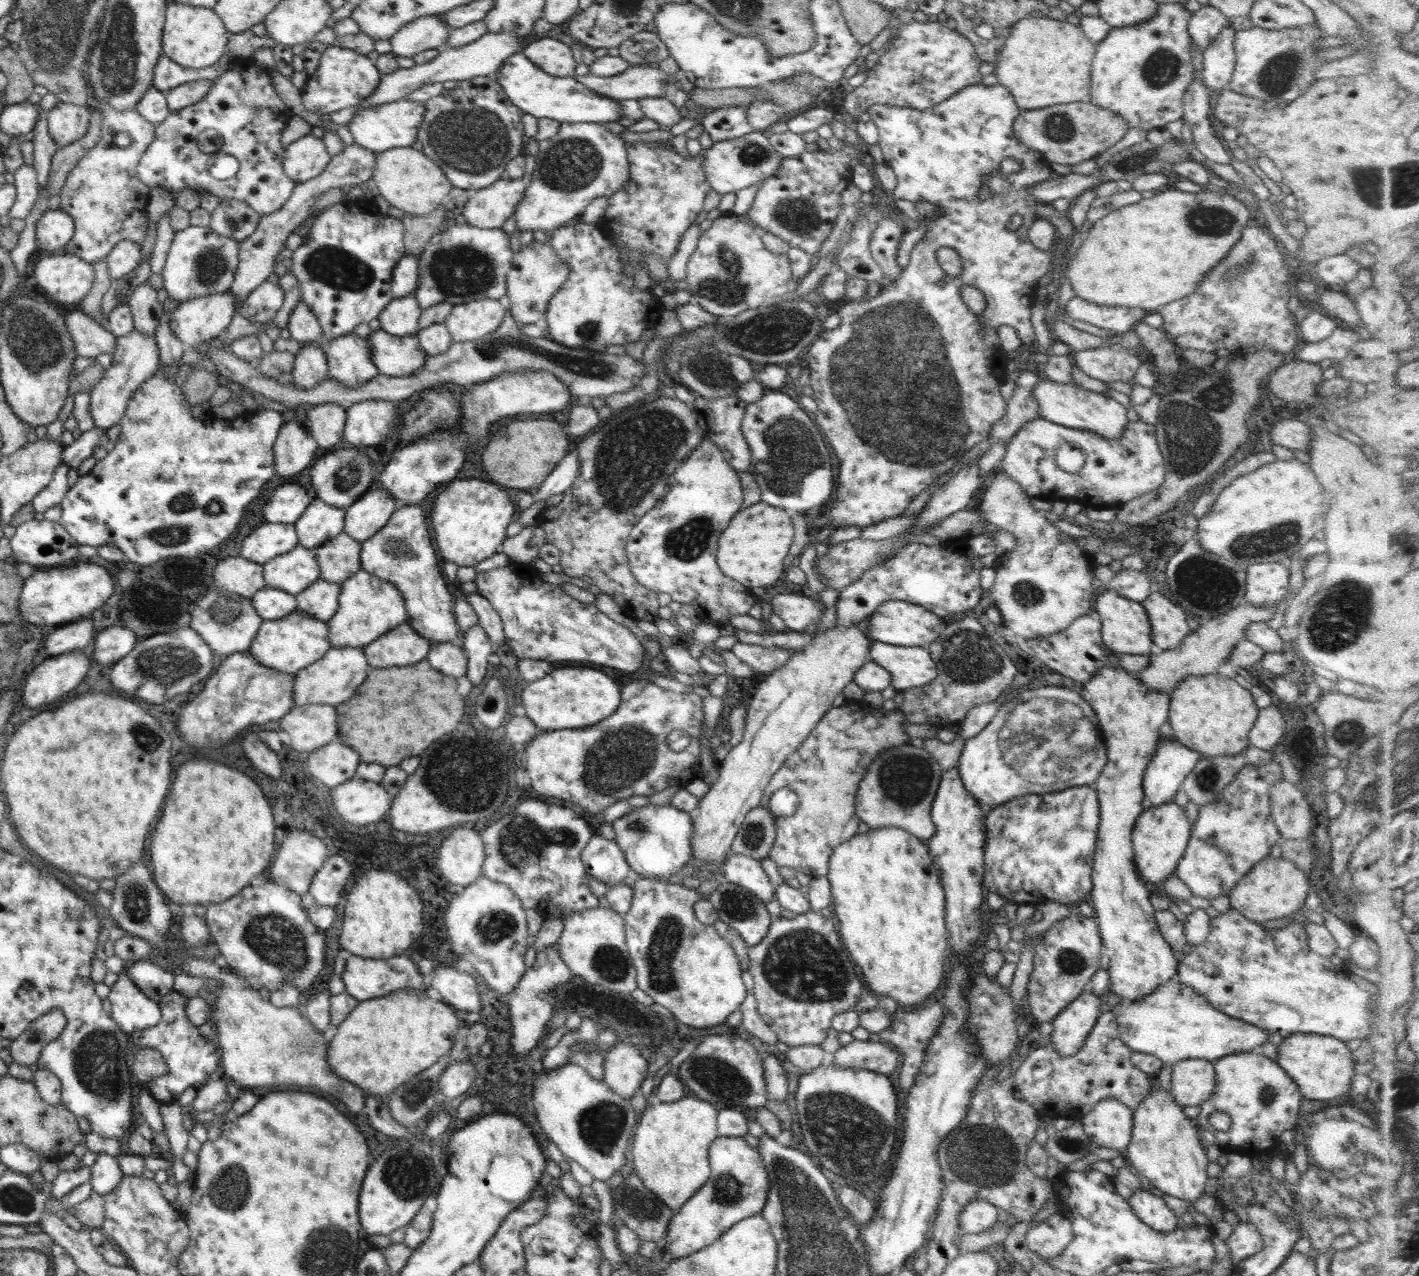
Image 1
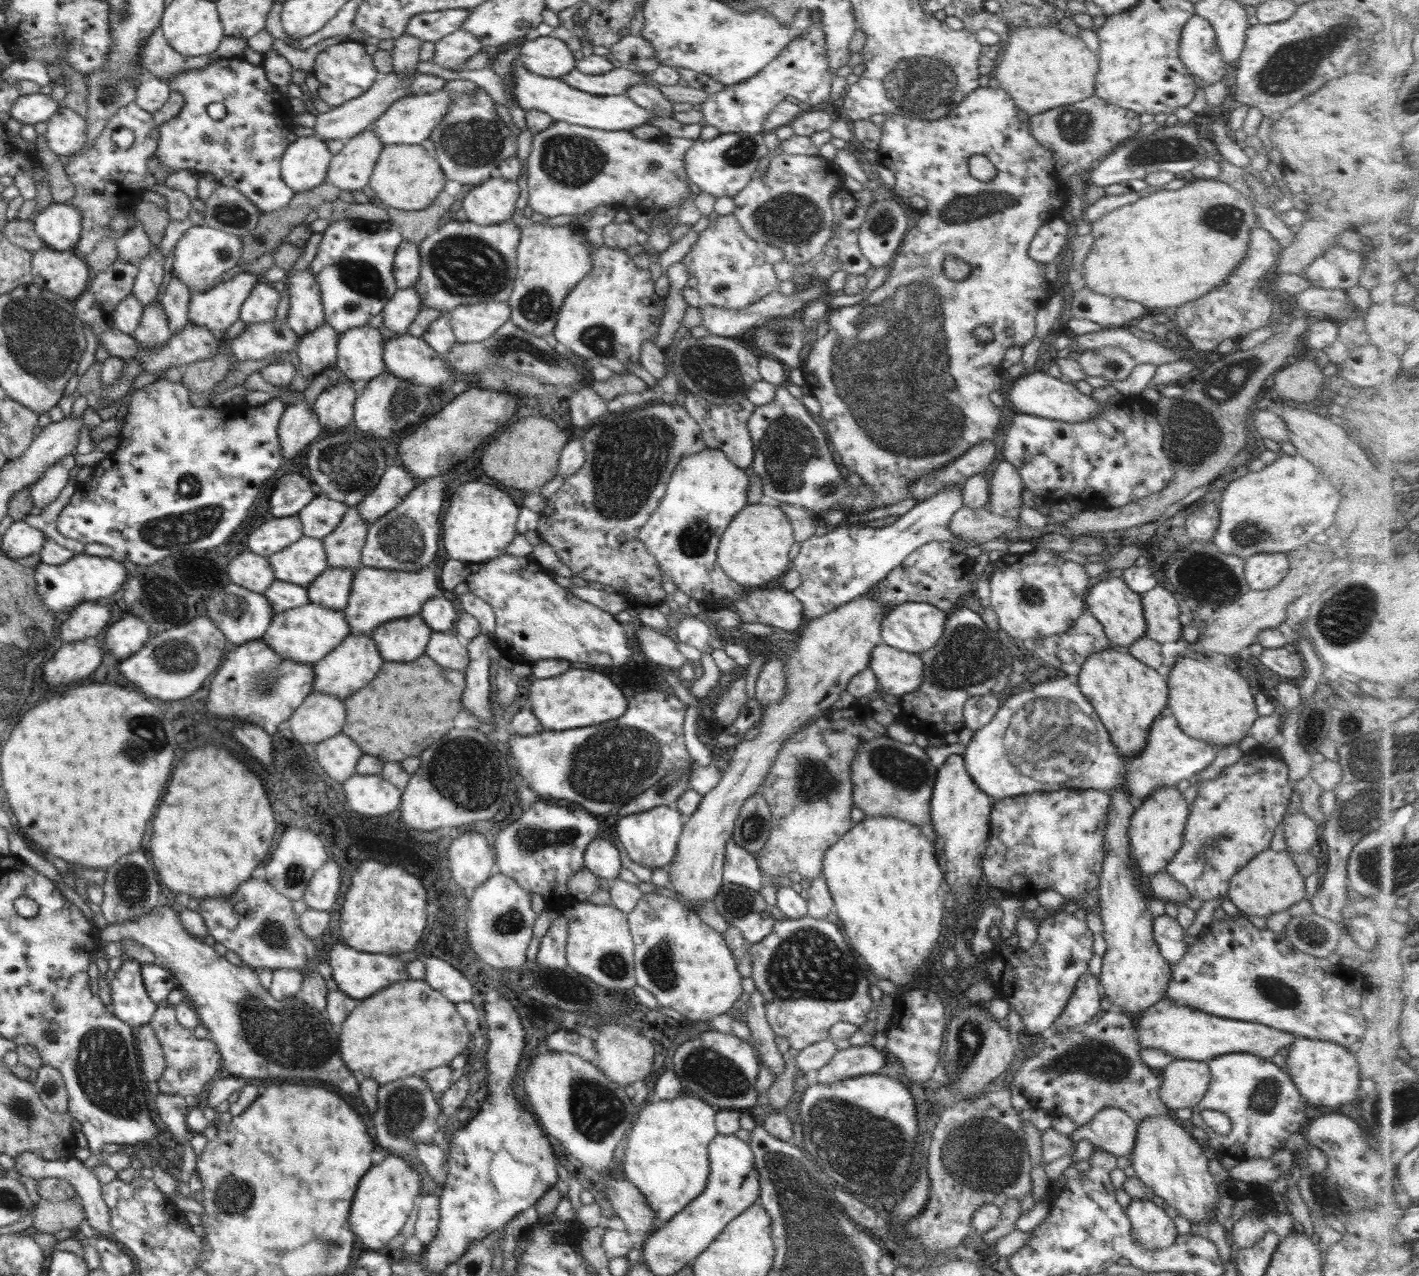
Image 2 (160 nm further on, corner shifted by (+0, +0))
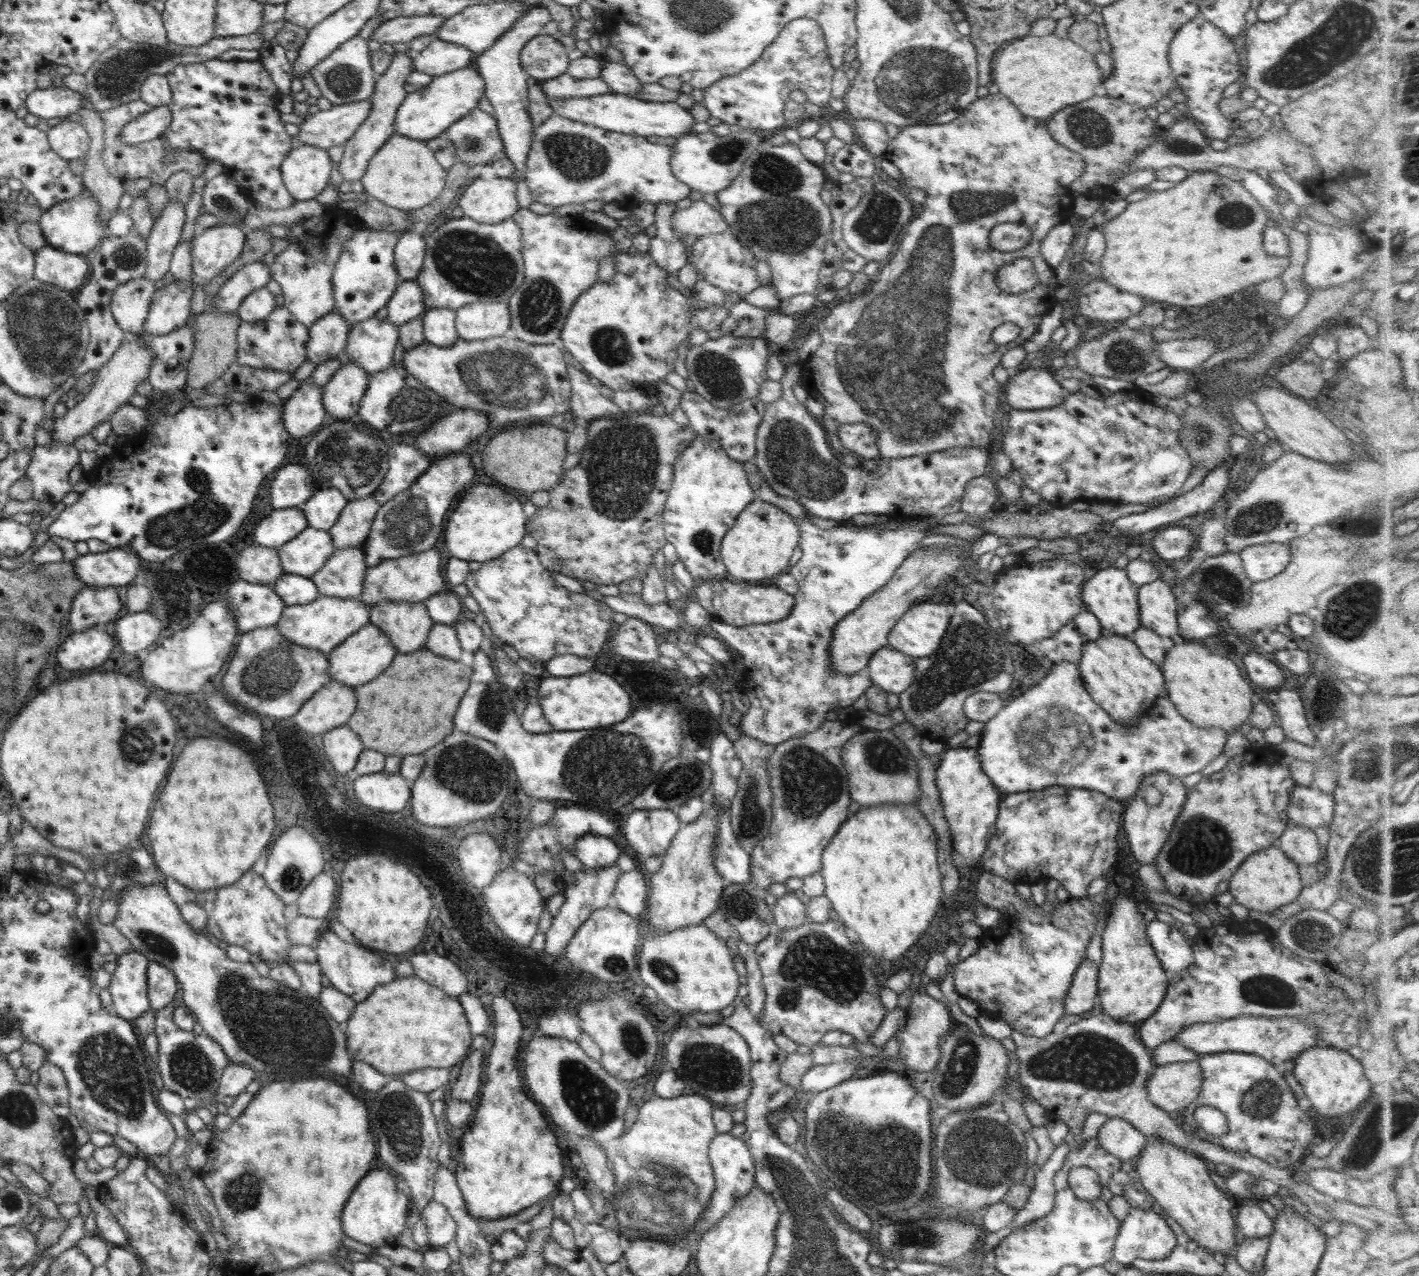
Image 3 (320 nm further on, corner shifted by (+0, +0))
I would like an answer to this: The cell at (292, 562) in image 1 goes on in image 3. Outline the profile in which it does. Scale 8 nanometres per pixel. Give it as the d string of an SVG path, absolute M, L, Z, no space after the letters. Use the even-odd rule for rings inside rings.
M306 527L277 550L284 573L306 578L316 574L335 552L331 534L312 527Z

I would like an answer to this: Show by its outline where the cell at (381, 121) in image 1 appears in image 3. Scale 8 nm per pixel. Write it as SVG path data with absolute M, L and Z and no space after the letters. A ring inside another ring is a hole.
M470 67L436 76L428 86L409 92L397 108L395 132L414 140L429 141L440 136L465 114L478 108L478 101L485 91L485 80Z

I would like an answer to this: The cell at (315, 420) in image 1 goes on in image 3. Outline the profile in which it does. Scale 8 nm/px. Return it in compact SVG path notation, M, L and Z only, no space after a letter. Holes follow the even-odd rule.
M350 361L342 365L322 387L324 410L340 421L354 419L366 392L369 375Z

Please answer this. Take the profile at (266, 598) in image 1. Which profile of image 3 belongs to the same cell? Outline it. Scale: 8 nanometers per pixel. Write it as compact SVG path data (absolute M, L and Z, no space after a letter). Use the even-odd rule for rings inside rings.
M283 573L276 580L274 590L281 596L286 607L308 604L316 600L319 595L319 590L311 578L298 576L297 574Z

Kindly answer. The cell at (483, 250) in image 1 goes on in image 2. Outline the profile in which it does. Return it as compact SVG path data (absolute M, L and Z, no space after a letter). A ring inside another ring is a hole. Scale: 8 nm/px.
M446 220L442 222L440 228L430 233L425 239L419 243L418 250L420 253L420 268L417 283L413 289L419 294L424 307L435 308L436 310L444 310L450 312L460 305L476 305L483 302L506 302L513 291L514 281L517 275L517 246L519 245L521 234L520 229L511 221L498 223L497 225L479 225L475 222L458 220Z

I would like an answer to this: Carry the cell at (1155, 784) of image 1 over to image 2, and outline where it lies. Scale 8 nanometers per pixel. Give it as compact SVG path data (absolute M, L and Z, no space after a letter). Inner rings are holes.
M1052 678L1013 695L1004 702L1004 706L1000 706L988 724L973 731L962 756L969 775L989 797L1000 800L1040 790L1062 789L1096 789L1110 795L1117 786L1125 784L1132 796L1144 799L1158 787L1176 786L1180 780L1194 779L1196 773L1210 766L1215 759L1217 747L1184 734L1173 715L1166 712L1158 715L1151 724L1146 746L1141 753L1127 761L1111 741L1107 728L1088 698L1080 692L1076 681L1066 678Z

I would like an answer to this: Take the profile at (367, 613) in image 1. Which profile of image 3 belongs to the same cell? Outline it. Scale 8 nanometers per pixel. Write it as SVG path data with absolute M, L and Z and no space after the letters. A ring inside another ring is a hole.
M436 548L404 555L400 558L383 560L380 564L367 567L360 600L371 609L380 601L417 602L445 590L446 582L440 573L442 558Z

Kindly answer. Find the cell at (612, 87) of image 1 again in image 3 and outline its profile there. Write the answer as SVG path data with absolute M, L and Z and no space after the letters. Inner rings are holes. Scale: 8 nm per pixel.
M567 73L543 81L542 88L548 98L584 98L612 92L600 77L574 78Z

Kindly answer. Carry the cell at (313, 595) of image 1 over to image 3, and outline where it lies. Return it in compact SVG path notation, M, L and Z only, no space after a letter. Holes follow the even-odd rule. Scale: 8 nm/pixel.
M361 547L346 548L335 551L316 574L311 576L320 595L334 598L360 598L363 593L363 582L366 576L367 564Z

